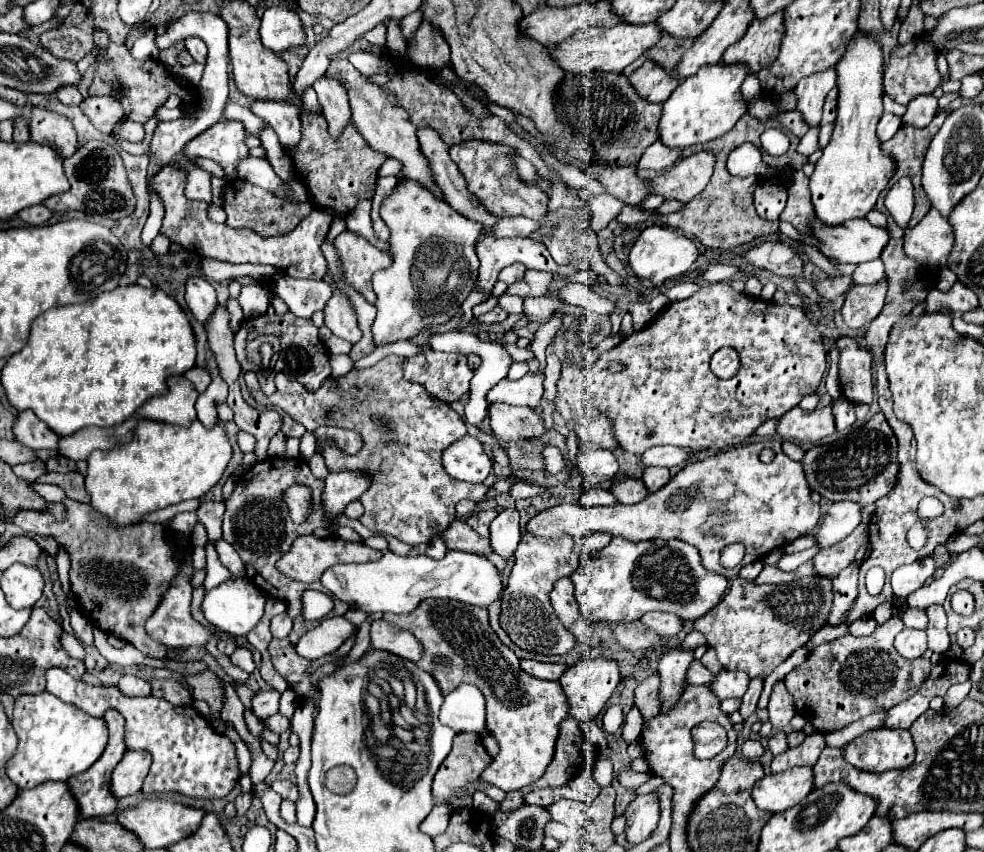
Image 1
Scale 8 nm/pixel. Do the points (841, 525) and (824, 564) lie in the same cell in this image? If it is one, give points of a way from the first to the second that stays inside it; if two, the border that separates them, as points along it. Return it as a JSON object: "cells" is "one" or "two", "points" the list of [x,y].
{"cells":"two","points":[[821,549],[828,549],[840,543],[861,523]]}

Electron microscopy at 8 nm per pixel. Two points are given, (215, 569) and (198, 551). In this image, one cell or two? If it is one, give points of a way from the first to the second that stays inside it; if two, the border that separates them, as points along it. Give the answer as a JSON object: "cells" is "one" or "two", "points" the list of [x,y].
{"cells":"two","points":[[205,546],[207,559],[206,570]]}

